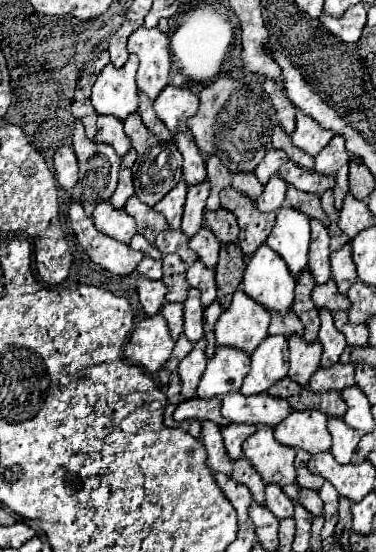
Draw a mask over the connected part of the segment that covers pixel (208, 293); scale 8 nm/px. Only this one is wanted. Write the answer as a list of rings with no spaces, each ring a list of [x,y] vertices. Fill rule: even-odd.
[[[196,260],[186,270],[186,280],[190,286],[198,288],[202,292],[202,306],[208,306],[216,300],[216,284],[214,284],[214,270],[206,268],[202,260]]]

